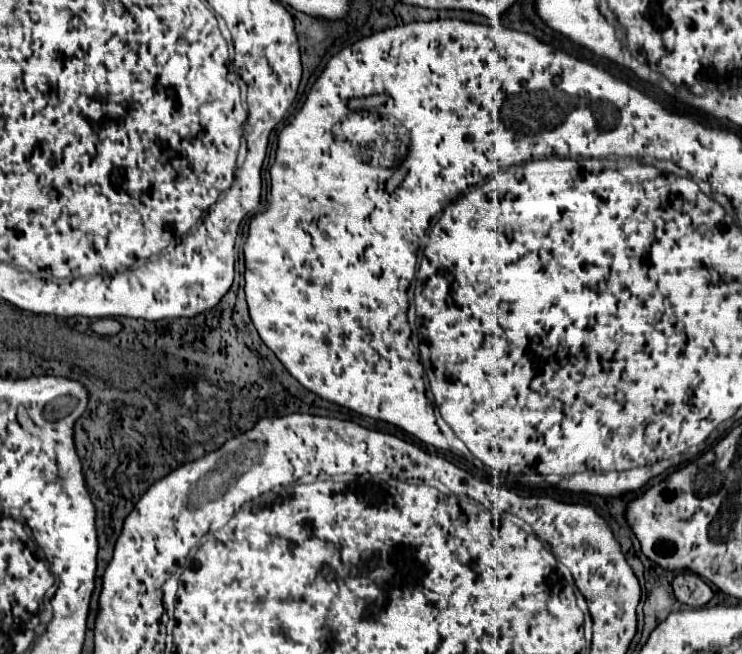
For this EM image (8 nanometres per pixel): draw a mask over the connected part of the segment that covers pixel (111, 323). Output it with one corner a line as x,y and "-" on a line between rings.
100,319
92,323
92,329
102,335
116,335
118,331
122,331
122,323
116,319

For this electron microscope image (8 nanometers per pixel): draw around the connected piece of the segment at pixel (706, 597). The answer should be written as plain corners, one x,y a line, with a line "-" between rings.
680,573
674,583
674,595
680,603
690,607
704,607
712,599
712,589
696,573

